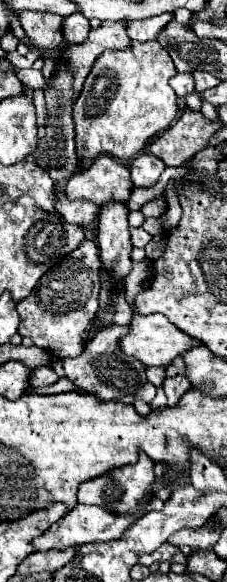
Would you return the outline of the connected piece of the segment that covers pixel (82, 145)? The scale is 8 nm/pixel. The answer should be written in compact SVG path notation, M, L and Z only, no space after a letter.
M157 40L151 42L133 42L129 50L119 52L103 52L93 64L89 76L85 78L83 90L73 106L75 120L75 142L77 142L77 158L83 164L93 162L97 156L107 154L121 162L129 162L135 154L143 152L147 142L161 134L177 116L177 96L169 86L169 80L175 74L175 64L171 56Z

